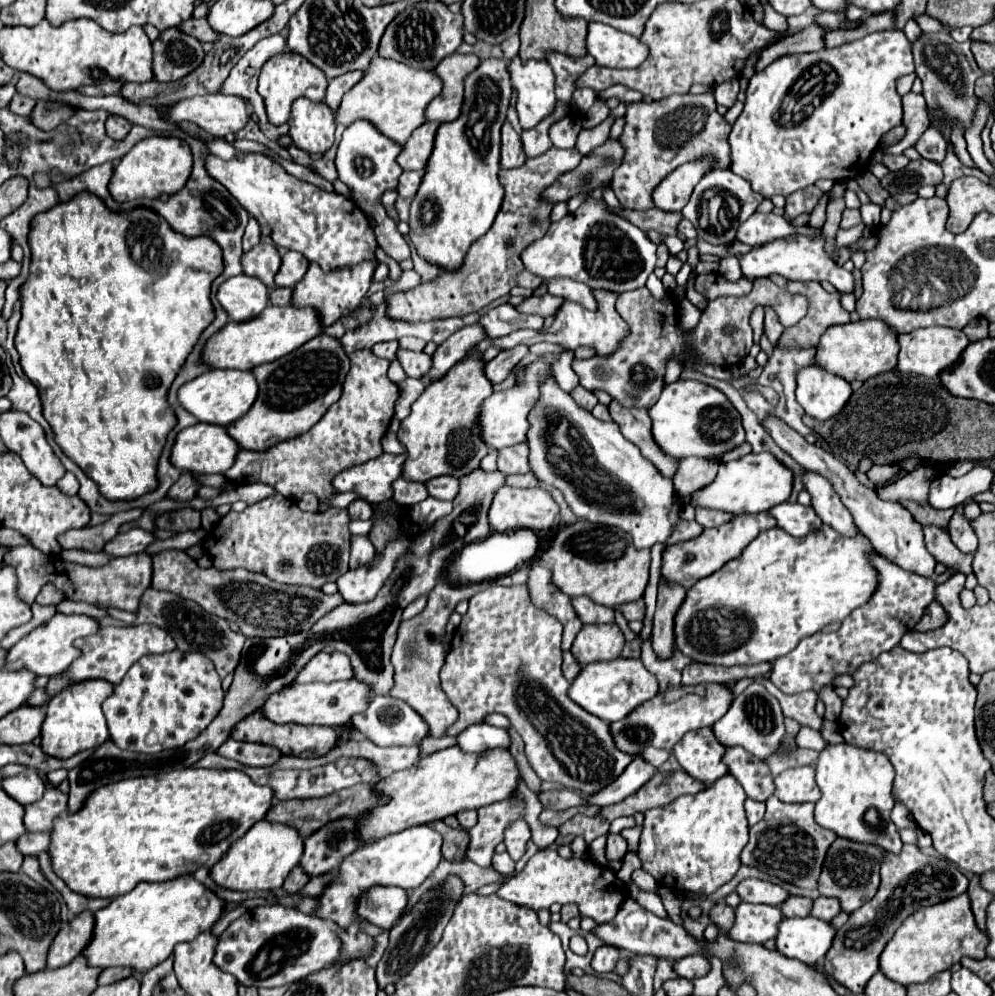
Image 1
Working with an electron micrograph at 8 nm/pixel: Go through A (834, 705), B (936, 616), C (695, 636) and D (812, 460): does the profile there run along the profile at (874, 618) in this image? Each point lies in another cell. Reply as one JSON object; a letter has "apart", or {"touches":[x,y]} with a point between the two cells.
{"A":{"touches":[824,686]},"B":{"touches":[923,615]},"C":{"touches":[875,589]},"D":{"touches":[904,568]}}

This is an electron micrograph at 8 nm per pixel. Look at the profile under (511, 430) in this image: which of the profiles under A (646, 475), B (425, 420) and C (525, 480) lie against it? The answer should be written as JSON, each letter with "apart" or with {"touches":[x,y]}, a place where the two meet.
{"A":{"touches":[533,405]},"B":{"touches":[478,426]},"C":"apart"}

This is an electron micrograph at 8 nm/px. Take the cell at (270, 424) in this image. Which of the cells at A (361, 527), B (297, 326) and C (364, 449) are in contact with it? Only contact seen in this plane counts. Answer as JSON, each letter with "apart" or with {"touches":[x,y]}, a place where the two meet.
{"A":"apart","B":{"touches":[288,352]},"C":{"touches":[313,425]}}

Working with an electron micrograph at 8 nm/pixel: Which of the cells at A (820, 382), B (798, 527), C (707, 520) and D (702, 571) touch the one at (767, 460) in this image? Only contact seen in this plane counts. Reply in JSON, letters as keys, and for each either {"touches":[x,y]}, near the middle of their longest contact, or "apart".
{"A":"apart","B":{"touches":[777,504]},"C":{"touches":[716,509]},"D":{"touches":[751,513]}}

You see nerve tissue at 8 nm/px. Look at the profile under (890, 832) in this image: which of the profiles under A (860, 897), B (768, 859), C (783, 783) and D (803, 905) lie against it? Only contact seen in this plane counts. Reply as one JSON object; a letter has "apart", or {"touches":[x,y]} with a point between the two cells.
{"A":{"touches":[862,842]},"B":{"touches":[821,825]},"C":{"touches":[816,783]},"D":"apart"}

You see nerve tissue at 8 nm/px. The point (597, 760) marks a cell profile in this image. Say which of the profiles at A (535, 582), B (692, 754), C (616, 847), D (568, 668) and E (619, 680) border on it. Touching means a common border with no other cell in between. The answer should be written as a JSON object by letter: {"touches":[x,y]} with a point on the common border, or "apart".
{"A":{"touches":[549,614]},"B":"apart","C":"apart","D":{"touches":[561,671]},"E":{"touches":[584,709]}}

